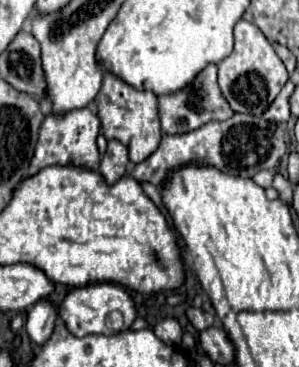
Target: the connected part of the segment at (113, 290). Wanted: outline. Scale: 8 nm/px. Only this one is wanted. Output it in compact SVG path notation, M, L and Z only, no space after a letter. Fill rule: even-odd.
M104 282L104 284L92 284L92 286L84 286L84 288L74 288L66 300L62 302L62 310L60 316L66 324L66 328L74 334L74 336L88 336L88 334L110 334L110 330L106 328L106 316L110 312L122 312L124 316L124 328L128 330L132 326L132 322L136 320L136 304L132 300L132 296L126 292L124 286L114 284L114 282Z

